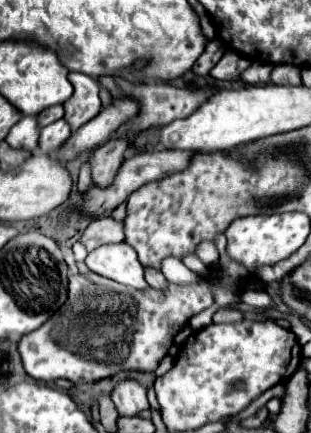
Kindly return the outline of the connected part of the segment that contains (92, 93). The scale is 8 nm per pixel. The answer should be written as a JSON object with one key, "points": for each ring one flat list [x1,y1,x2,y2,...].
{"points":[[70,73,70,83,74,87,74,93,70,97,70,103,66,101,64,107,64,119,70,121,72,131,78,131,80,125,88,123,90,119,94,119,100,109,100,97,98,97,98,81,94,81,92,77,84,75,84,73]]}

